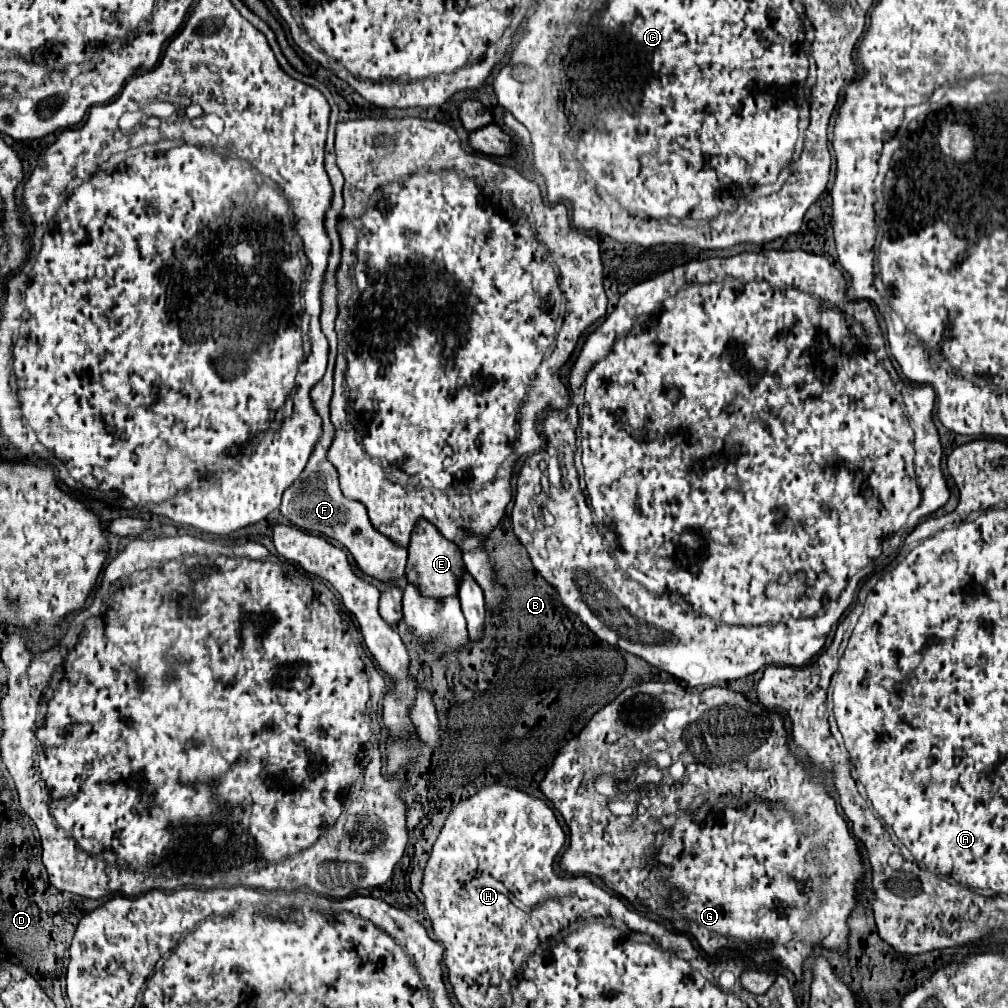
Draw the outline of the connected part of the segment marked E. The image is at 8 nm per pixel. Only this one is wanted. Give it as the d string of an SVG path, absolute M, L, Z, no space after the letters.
M420 520L416 524L416 530L410 540L408 548L408 566L406 566L406 578L410 584L416 584L424 596L438 596L440 600L444 596L456 596L460 588L460 576L464 576L464 564L462 564L462 552L458 550L456 544L448 542L446 538L436 532L436 528Z

